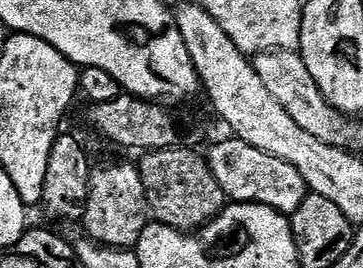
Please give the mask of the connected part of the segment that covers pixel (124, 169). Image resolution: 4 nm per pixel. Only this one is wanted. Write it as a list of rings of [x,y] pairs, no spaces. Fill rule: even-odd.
[[[106,163],[103,167],[95,166],[90,172],[90,192],[86,198],[85,233],[94,243],[103,248],[134,249],[141,231],[148,224],[144,185],[141,184],[139,168],[130,163]]]

